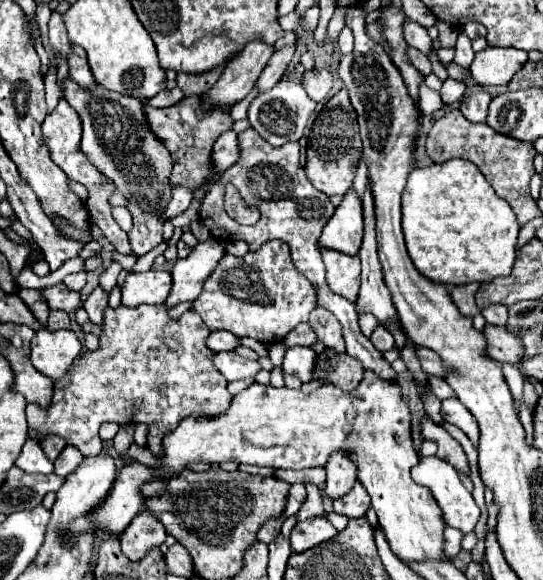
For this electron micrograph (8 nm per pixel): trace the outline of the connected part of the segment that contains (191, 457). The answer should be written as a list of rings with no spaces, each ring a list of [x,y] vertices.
[[[365,372],[365,378],[361,384],[351,390],[343,392],[331,384],[323,384],[311,394],[303,394],[301,390],[289,390],[289,388],[273,388],[269,384],[251,384],[243,392],[235,394],[231,400],[231,406],[221,412],[219,416],[187,416],[179,422],[179,426],[169,432],[163,438],[163,452],[157,456],[161,462],[157,468],[151,468],[147,464],[127,464],[123,466],[115,482],[109,490],[109,494],[103,498],[99,506],[95,506],[87,516],[81,516],[71,522],[67,532],[59,534],[59,540],[63,544],[73,542],[87,530],[101,530],[119,536],[129,522],[141,512],[145,504],[143,486],[153,480],[167,482],[171,476],[179,476],[183,470],[189,468],[191,462],[209,462],[209,464],[221,464],[229,460],[237,460],[243,464],[255,464],[255,466],[269,466],[269,468],[285,468],[285,470],[305,470],[313,466],[325,466],[329,454],[333,450],[347,450],[357,464],[357,478],[367,488],[371,496],[371,506],[379,516],[379,526],[385,532],[385,538],[393,550],[393,554],[403,562],[425,562],[425,560],[447,560],[443,546],[445,546],[445,518],[439,510],[435,498],[431,498],[431,492],[411,480],[411,466],[419,462],[419,456],[411,442],[411,414],[407,404],[403,402],[401,388],[393,382],[381,380],[373,372]]]

